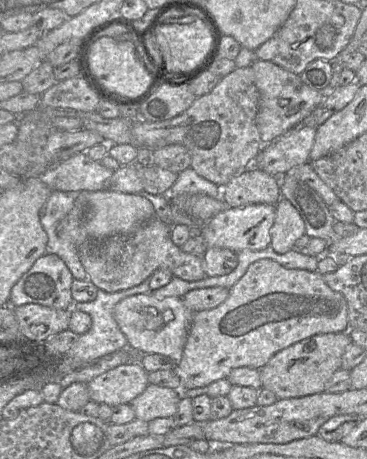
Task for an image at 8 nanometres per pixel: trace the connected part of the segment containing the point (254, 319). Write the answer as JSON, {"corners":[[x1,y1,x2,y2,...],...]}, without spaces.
{"corners":[[265,258,252,263,246,273,229,289,227,299,210,310,194,313,192,324,179,364,173,368,182,390,207,387,228,377,232,369,260,369,277,352,316,334,348,332,348,305,345,297,332,290,322,275,308,270,286,269,274,260]]}

